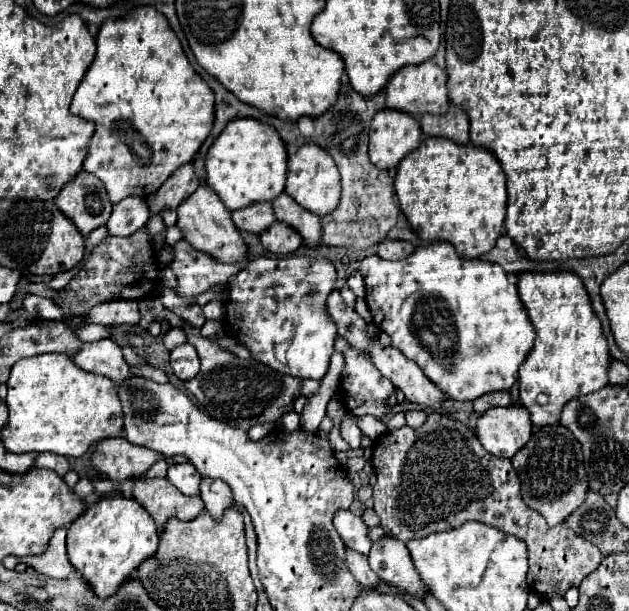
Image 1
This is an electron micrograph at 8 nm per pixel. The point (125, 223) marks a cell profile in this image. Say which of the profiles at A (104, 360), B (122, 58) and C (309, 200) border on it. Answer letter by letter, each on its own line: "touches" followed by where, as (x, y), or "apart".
A: apart
B: touches (128, 196)
C: apart

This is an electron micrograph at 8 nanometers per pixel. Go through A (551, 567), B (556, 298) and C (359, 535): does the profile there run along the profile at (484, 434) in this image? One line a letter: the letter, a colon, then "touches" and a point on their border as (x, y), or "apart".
A: touches (488, 450)
B: touches (528, 411)
C: apart

